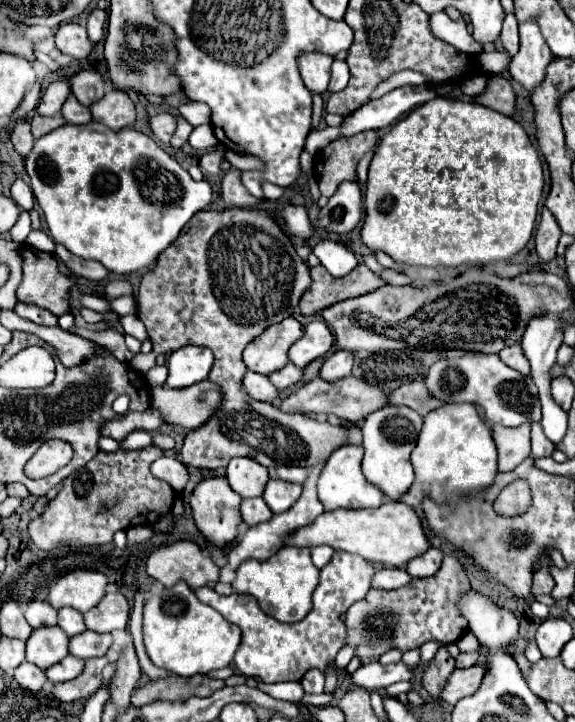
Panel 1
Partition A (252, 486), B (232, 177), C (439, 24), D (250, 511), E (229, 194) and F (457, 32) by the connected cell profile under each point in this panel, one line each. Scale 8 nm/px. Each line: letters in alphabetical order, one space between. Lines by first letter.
A
B E
C F
D

